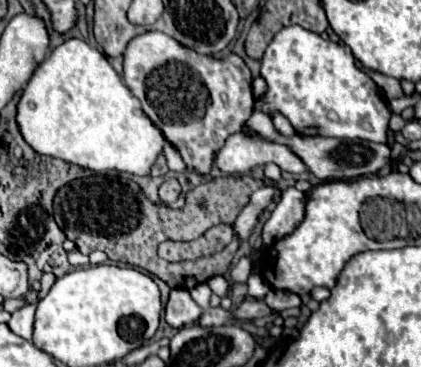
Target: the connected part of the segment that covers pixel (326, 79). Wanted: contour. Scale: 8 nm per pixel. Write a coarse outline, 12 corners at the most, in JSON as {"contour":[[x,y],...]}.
{"contour":[[302,26],[264,52],[254,108],[298,134],[388,140],[348,46]]}

